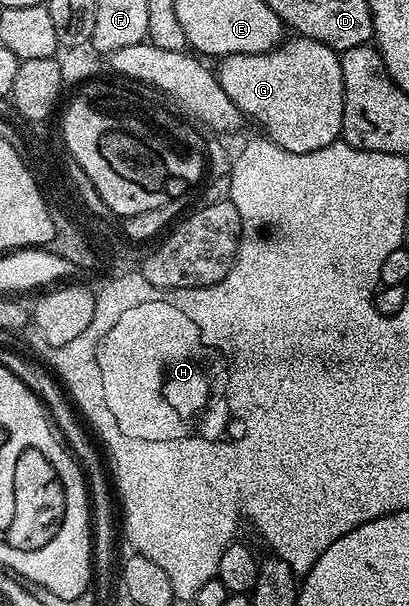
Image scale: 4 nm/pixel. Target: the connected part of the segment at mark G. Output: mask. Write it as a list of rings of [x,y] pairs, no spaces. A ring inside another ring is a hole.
[[[292,35],[276,48],[257,54],[233,54],[218,61],[217,75],[221,90],[229,94],[244,117],[256,120],[264,128],[266,139],[293,154],[321,150],[336,143],[343,131],[343,79],[341,78],[340,53],[308,36]]]

